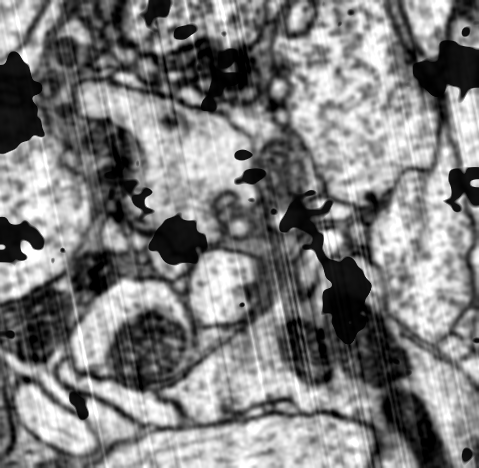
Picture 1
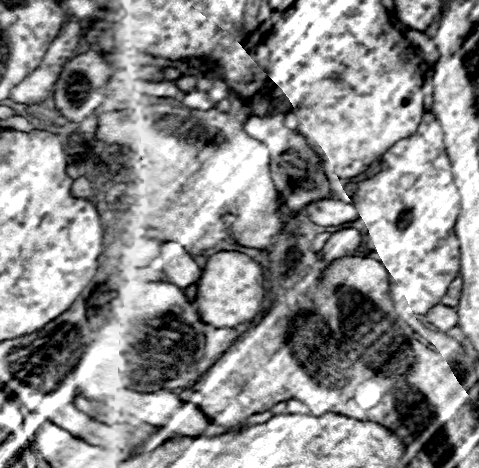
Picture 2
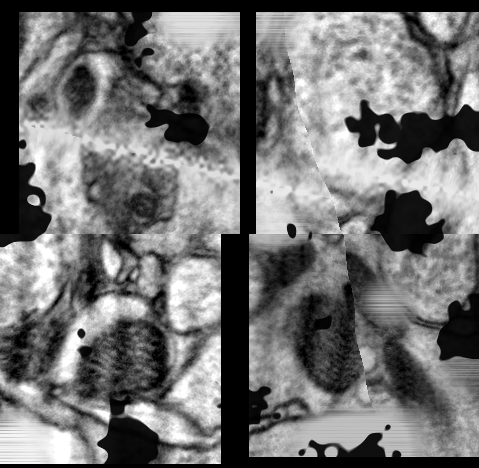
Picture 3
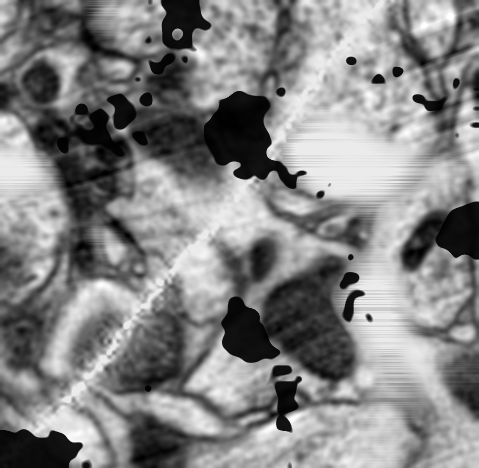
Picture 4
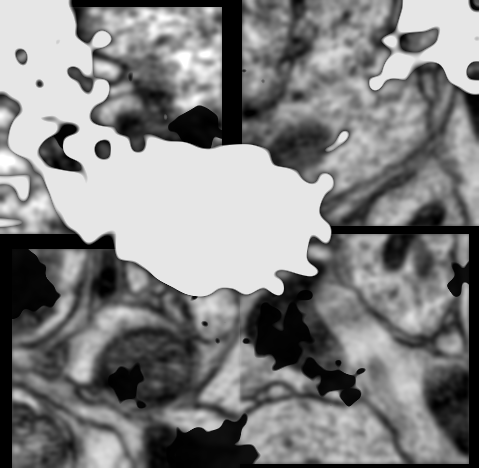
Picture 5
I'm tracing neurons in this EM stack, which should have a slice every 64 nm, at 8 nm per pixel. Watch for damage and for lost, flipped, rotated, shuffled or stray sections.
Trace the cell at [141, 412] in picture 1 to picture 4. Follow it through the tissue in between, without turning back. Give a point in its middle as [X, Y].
[186, 414]

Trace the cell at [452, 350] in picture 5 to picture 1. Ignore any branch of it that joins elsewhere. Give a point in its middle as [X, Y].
[456, 348]

